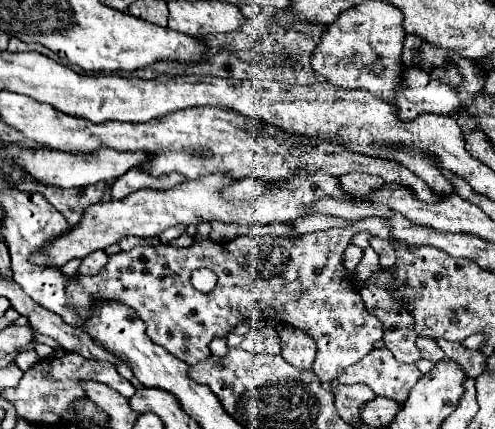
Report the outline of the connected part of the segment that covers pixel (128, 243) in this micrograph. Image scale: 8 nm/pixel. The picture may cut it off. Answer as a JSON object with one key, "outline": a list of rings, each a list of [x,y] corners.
{"outline":[[[162,233],[159,236],[156,236],[155,238],[139,238],[132,236],[121,240],[121,242],[119,242],[119,246],[121,246],[123,250],[131,250],[131,248],[145,245],[156,246],[162,244],[161,243],[162,239],[163,239]]]}

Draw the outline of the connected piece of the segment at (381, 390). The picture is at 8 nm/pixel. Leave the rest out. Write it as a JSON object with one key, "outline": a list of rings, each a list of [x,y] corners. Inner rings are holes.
{"outline":[[[379,348],[379,350],[371,350],[363,360],[359,360],[351,368],[347,368],[337,380],[339,380],[339,384],[349,384],[349,386],[361,382],[361,384],[367,384],[377,396],[405,402],[411,388],[419,382],[419,378],[421,378],[421,372],[417,370],[415,364],[399,364],[387,348]]]}

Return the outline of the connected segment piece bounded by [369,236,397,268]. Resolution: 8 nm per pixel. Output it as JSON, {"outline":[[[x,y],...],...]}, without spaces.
{"outline":[[[373,236],[369,244],[377,250],[377,254],[379,254],[379,258],[381,258],[381,266],[385,266],[385,268],[395,268],[395,264],[397,264],[397,250],[395,250],[395,246],[393,246],[389,240],[375,238],[375,236]]]}

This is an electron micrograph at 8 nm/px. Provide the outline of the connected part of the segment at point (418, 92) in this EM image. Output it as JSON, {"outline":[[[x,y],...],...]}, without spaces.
{"outline":[[[407,68],[407,92],[399,96],[395,106],[403,120],[415,120],[425,112],[449,116],[463,110],[459,92],[421,68]]]}

